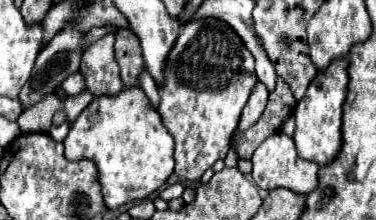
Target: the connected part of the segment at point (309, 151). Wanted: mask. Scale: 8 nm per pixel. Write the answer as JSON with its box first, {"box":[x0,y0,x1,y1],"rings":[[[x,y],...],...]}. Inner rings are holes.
{"box":[293,58,349,166],"rings":[[[345,58],[333,60],[325,70],[321,70],[313,82],[307,88],[307,94],[297,102],[293,110],[293,118],[297,122],[295,128],[295,144],[297,152],[305,160],[313,160],[319,166],[331,164],[337,154],[341,152],[343,136],[341,136],[341,118],[343,118],[343,104],[347,98],[347,86],[349,86],[349,76],[347,76],[347,66],[349,62]]]}

